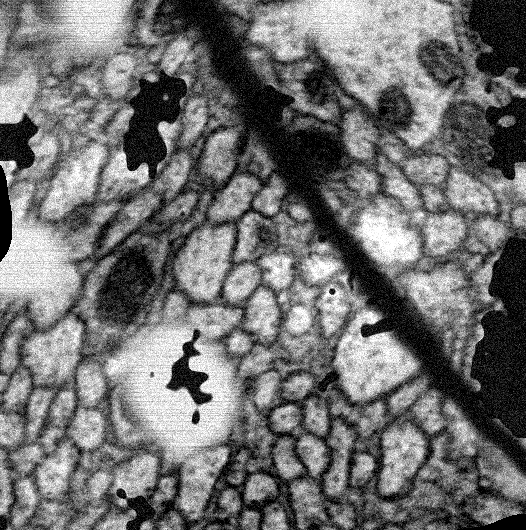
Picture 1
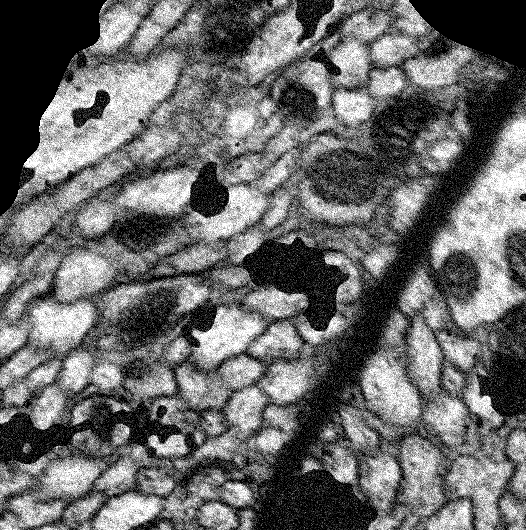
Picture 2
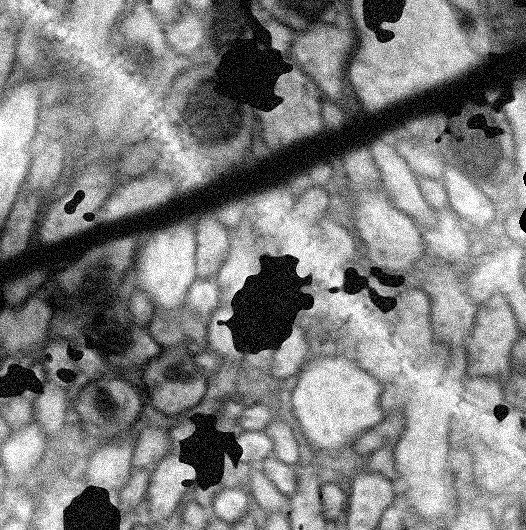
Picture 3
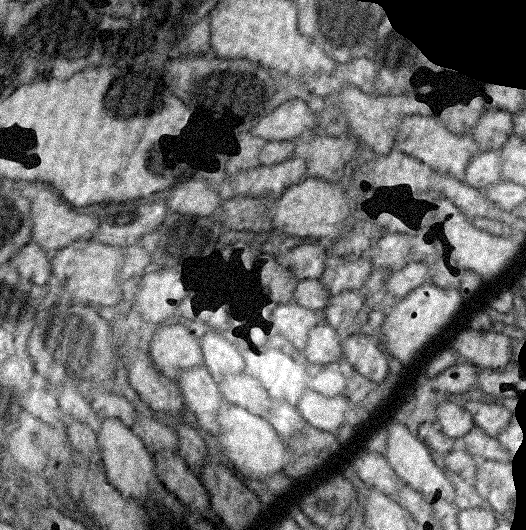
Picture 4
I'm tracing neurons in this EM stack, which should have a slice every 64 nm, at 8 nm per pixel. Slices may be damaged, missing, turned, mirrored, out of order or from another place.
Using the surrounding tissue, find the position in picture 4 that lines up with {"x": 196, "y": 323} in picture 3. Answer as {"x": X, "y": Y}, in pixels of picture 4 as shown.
{"x": 310, "y": 439}

